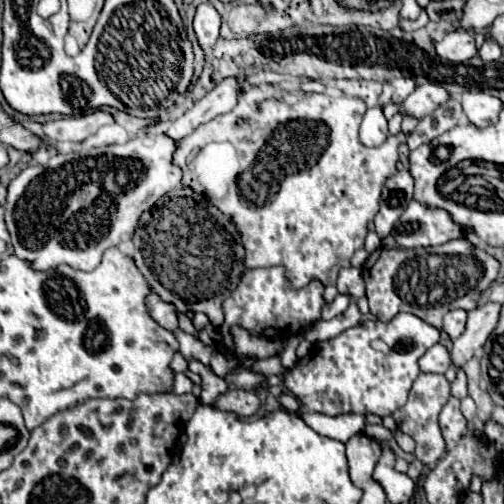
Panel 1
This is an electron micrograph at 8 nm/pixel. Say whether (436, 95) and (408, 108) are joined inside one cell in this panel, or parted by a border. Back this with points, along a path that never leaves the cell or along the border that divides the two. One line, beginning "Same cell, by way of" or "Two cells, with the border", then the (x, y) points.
Same cell, by way of (427, 89)

